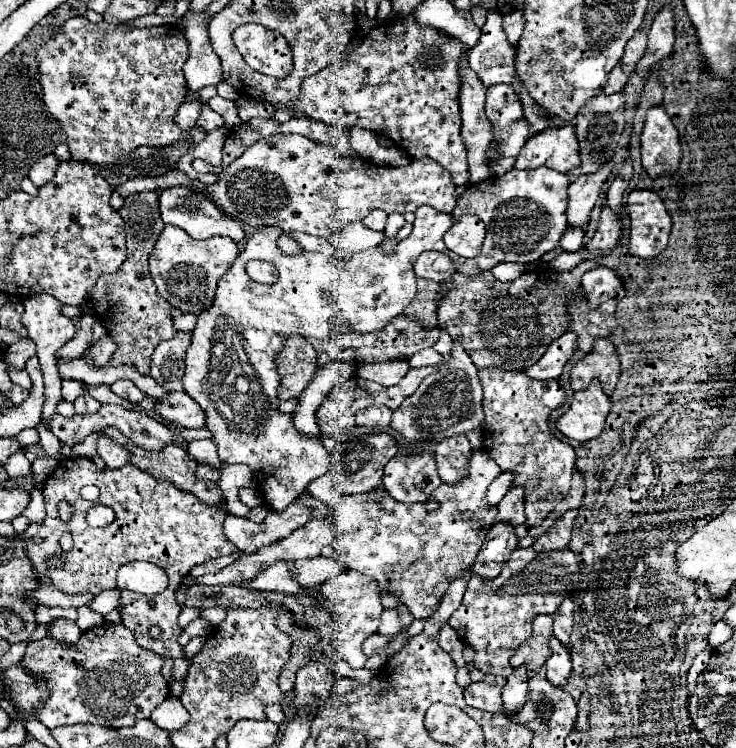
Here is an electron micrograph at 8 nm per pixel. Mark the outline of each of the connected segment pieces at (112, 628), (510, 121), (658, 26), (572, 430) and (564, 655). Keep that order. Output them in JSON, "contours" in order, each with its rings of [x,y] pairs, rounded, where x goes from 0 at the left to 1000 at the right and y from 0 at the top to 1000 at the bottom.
{"contours":[[[[140,833],[118,841],[99,862],[75,854],[53,854],[37,862],[29,892],[58,910],[67,932],[50,961],[75,975],[80,969],[135,967],[140,972],[181,972],[189,961],[202,961],[205,951],[224,937],[230,916],[219,902],[221,878],[192,868],[167,833]]],[[[667,114],[662,119],[659,151],[670,164],[673,189],[678,191],[681,210],[664,221],[670,234],[686,234],[697,226],[697,213],[719,186],[719,167],[711,154],[711,140],[694,114]]],[[[906,7],[893,17],[882,39],[882,60],[876,76],[871,76],[871,82],[865,84],[865,95],[879,92],[887,84],[906,76],[912,71],[914,57],[917,57],[917,25],[914,25],[914,12]]],[[[806,509],[800,520],[784,523],[773,549],[757,560],[757,574],[781,590],[803,590],[817,582],[830,549],[830,533],[819,525],[817,512]]],[[[754,852],[749,857],[749,870],[751,870],[751,876],[740,886],[743,908],[754,918],[762,918],[765,921],[770,916],[773,905],[776,905],[776,897],[779,897],[779,892],[776,892],[776,876],[773,876],[773,870]]]]}

